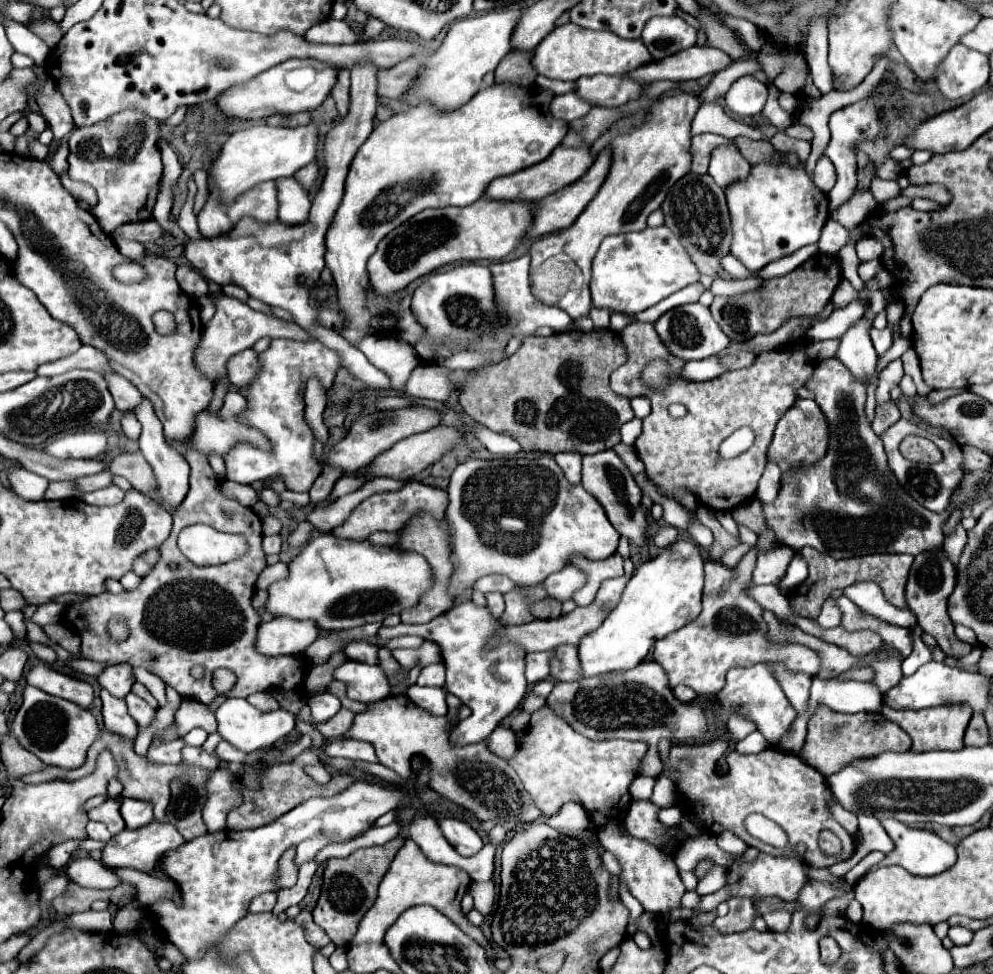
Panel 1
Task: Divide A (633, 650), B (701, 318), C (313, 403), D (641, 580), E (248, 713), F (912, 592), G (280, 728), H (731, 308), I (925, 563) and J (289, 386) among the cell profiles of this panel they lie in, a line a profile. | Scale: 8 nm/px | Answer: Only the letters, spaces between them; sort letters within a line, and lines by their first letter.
A D
B
C
E G
F I
H
J

